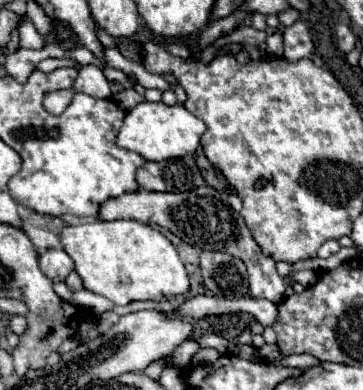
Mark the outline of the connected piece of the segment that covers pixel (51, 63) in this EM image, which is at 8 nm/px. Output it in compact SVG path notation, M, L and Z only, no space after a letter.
M48 58L40 61L36 67L38 67L42 73L50 73L50 71L54 71L54 69L60 69L60 67L74 67L74 65L76 65L76 61L72 61L72 59Z

